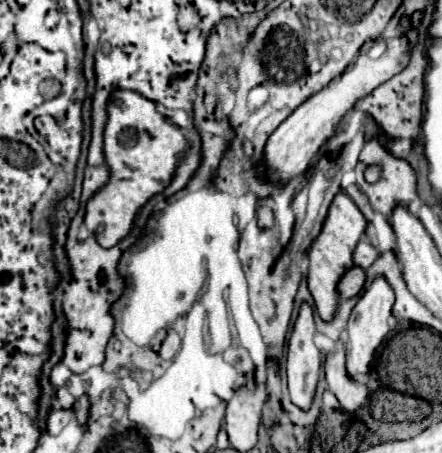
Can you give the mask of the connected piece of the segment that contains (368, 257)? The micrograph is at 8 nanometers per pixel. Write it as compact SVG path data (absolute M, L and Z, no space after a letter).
M360 241L352 253L352 261L356 267L362 267L362 269L368 269L378 257L378 251L368 243L368 241Z

